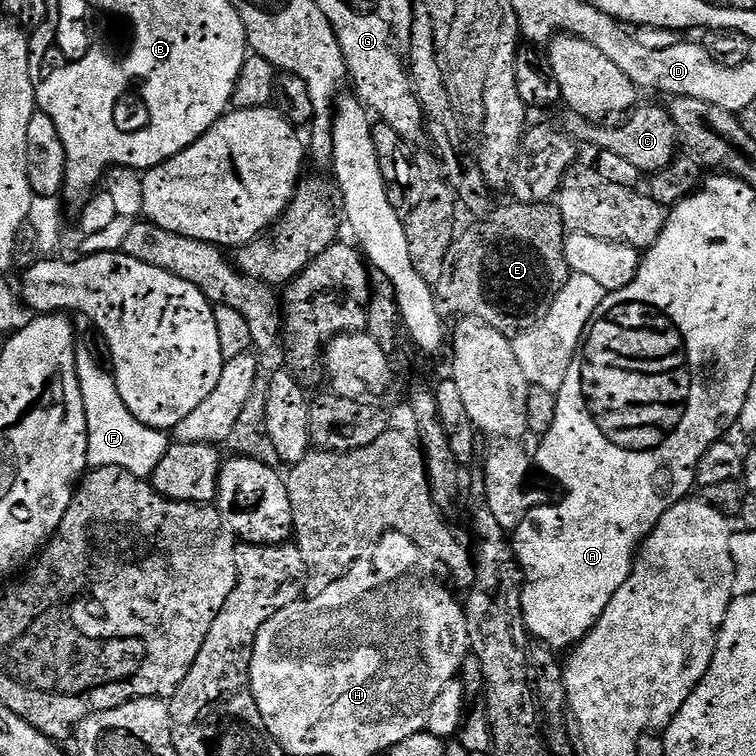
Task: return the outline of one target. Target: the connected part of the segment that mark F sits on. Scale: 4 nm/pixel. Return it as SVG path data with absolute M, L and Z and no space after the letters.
M82 346L76 350L76 373L86 410L89 465L92 468L118 466L135 476L151 477L158 462L162 462L166 454L170 443L169 433L138 422L138 418L130 414L126 402L122 402L118 394L115 375L107 368L100 368L98 362L94 362L94 358L90 358L90 354Z

